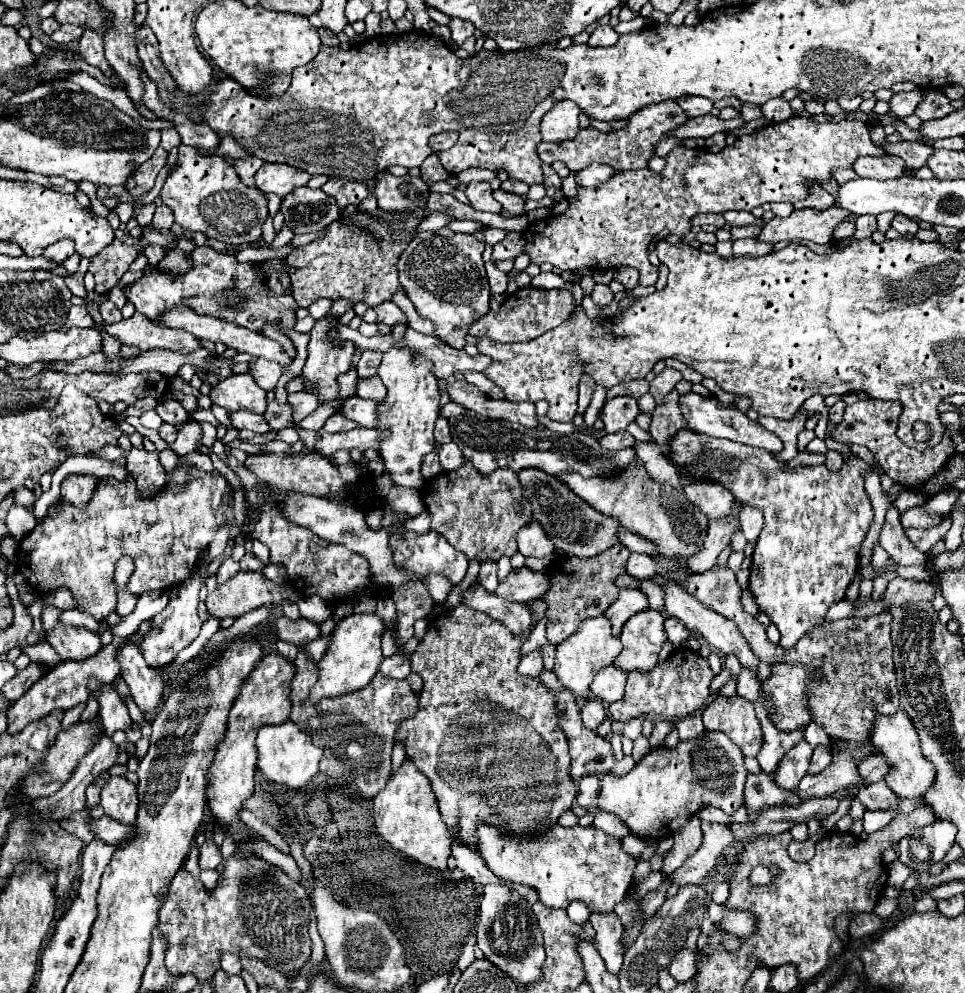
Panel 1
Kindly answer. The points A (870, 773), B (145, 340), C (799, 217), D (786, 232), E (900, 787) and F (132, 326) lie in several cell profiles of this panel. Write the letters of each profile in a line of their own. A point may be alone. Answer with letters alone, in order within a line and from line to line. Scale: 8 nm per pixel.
A
B F
C D
E

